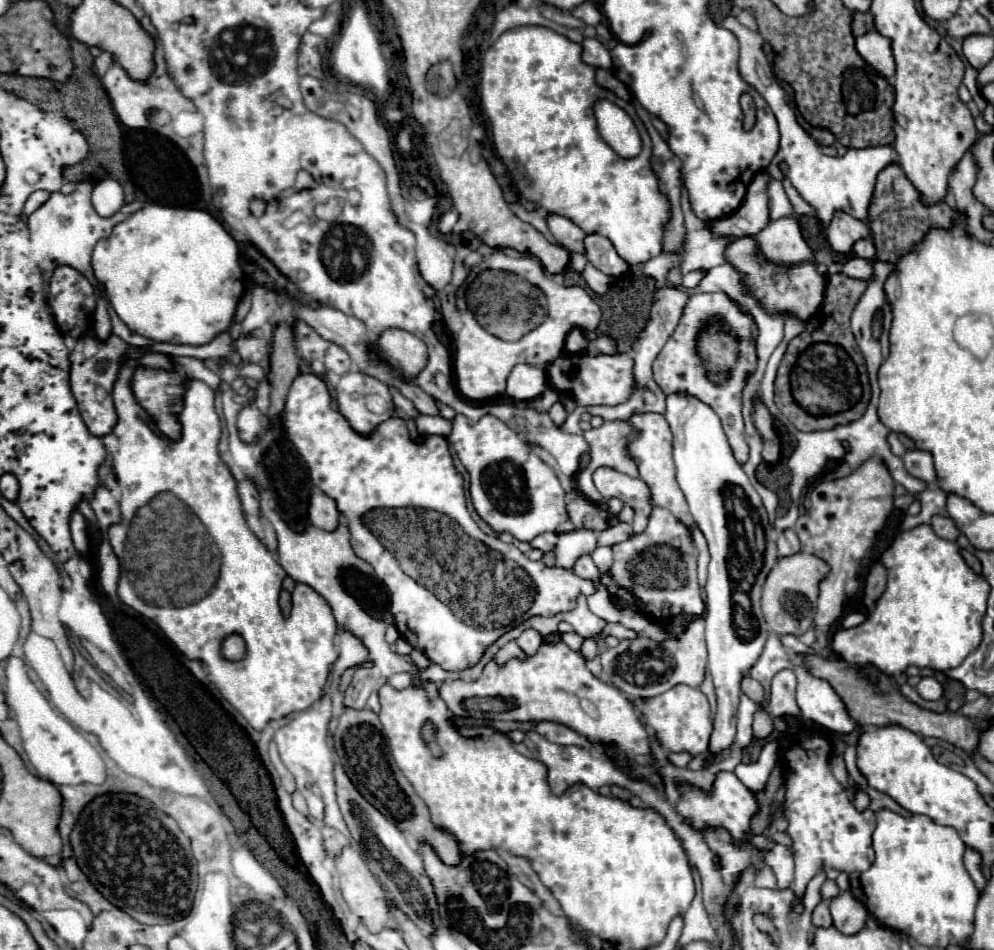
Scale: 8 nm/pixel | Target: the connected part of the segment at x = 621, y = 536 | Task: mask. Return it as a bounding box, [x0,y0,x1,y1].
[599,523,633,545]

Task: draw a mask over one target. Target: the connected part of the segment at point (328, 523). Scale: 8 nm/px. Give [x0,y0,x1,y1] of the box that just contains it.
[309,493,339,531]

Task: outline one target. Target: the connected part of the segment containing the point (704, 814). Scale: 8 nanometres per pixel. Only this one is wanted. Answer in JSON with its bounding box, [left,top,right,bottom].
[675,771,771,849]

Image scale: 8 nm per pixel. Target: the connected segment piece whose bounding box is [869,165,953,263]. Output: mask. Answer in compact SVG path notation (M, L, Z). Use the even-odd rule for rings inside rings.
M889 165L878 174L875 193L873 193L871 205L869 205L871 239L877 249L873 263L875 261L897 263L899 257L905 255L907 251L911 251L931 227L949 227L951 219L953 219L953 209L945 201L933 203L927 207L921 201L921 193L911 185L911 181L905 177L901 167Z

